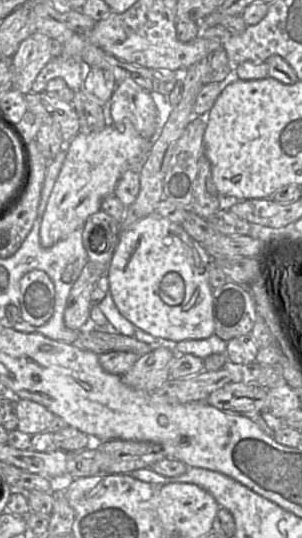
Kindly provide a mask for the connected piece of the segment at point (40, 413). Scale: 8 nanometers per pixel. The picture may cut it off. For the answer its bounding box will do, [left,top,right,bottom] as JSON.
[16,399,54,436]

